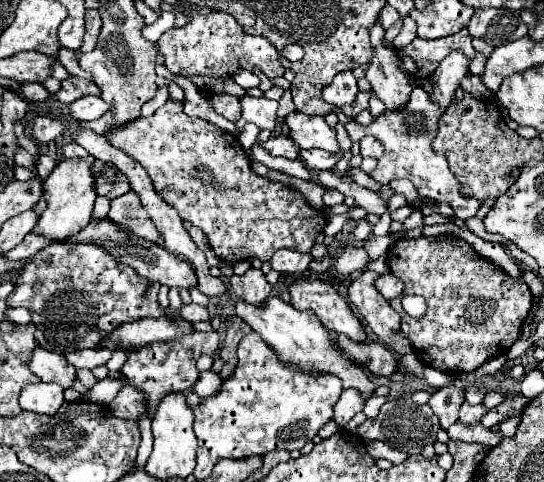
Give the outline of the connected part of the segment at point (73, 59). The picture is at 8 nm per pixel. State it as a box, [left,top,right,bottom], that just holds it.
[58,48,93,81]

